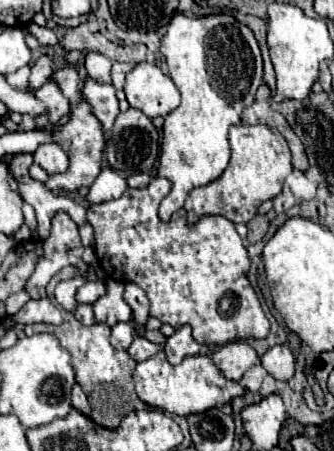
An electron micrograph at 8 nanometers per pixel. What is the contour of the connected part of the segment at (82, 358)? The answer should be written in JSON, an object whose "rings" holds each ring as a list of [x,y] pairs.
{"rings":[[[61,309],[61,311],[63,311],[63,323],[59,327],[31,325],[27,329],[31,329],[31,333],[33,333],[33,327],[39,331],[51,331],[63,343],[63,347],[67,347],[67,351],[73,357],[73,367],[77,371],[77,383],[83,387],[83,391],[91,403],[91,409],[93,409],[91,419],[101,427],[115,429],[121,423],[121,419],[129,413],[129,399],[139,399],[135,393],[135,387],[133,387],[133,377],[131,377],[137,361],[127,351],[117,351],[111,347],[111,343],[109,343],[111,329],[109,327],[103,327],[99,323],[95,323],[91,327],[83,327],[73,317],[73,313],[69,313],[65,309]]]}

